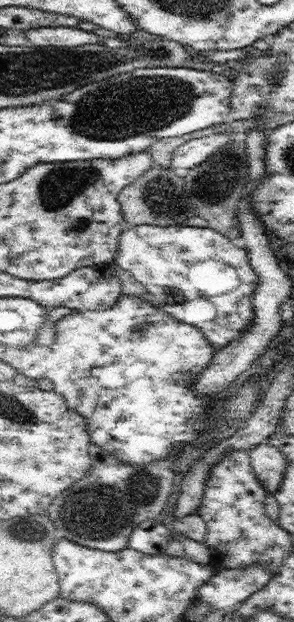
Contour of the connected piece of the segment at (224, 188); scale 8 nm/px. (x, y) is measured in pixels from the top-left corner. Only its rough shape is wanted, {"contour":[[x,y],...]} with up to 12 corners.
{"contour":[[246,140],[185,181],[159,165],[119,194],[130,225],[189,225],[242,241]]}

